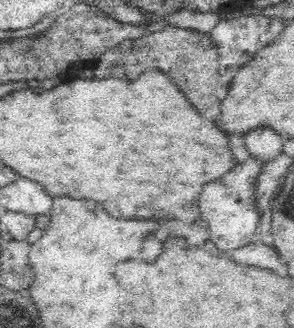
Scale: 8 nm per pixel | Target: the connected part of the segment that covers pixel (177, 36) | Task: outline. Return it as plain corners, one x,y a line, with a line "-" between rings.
166,26
159,32
148,32
144,38
133,40
131,55
125,59
127,63
127,77
137,79
146,70
160,70
167,74
175,85
187,95
187,99
197,107
197,111
205,111
217,99
217,89
221,87
220,67
221,57
217,49
211,44
207,33
193,29

